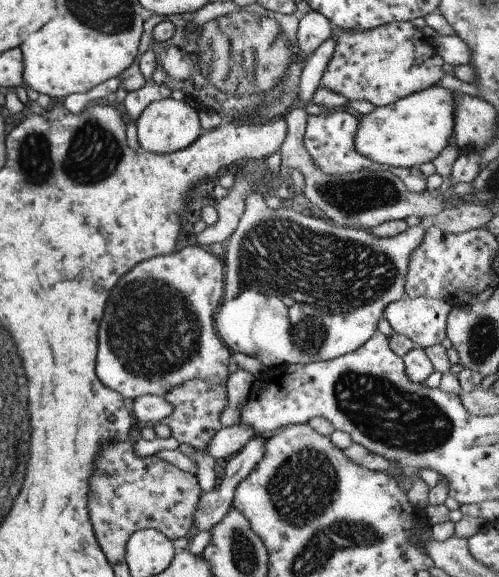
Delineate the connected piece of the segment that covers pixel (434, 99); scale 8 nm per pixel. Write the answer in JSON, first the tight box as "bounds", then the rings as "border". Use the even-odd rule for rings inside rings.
{"bounds":[355,86,455,167],"border":[[[432,86],[420,92],[408,95],[388,106],[376,107],[374,111],[359,120],[355,136],[355,149],[360,155],[373,160],[376,165],[389,167],[415,167],[416,165],[432,162],[450,141],[455,132],[455,94],[444,87]]]}

